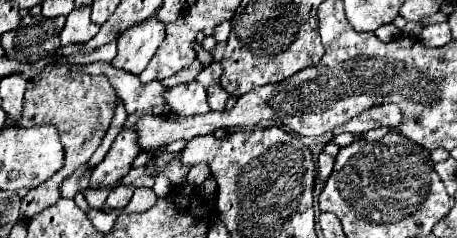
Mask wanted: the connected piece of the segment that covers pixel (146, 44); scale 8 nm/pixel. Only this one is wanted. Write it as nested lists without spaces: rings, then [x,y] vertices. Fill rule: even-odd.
[[[155,16],[137,26],[131,26],[117,40],[119,52],[113,60],[113,66],[127,70],[131,74],[141,74],[163,40],[165,40],[165,22],[157,20]]]

